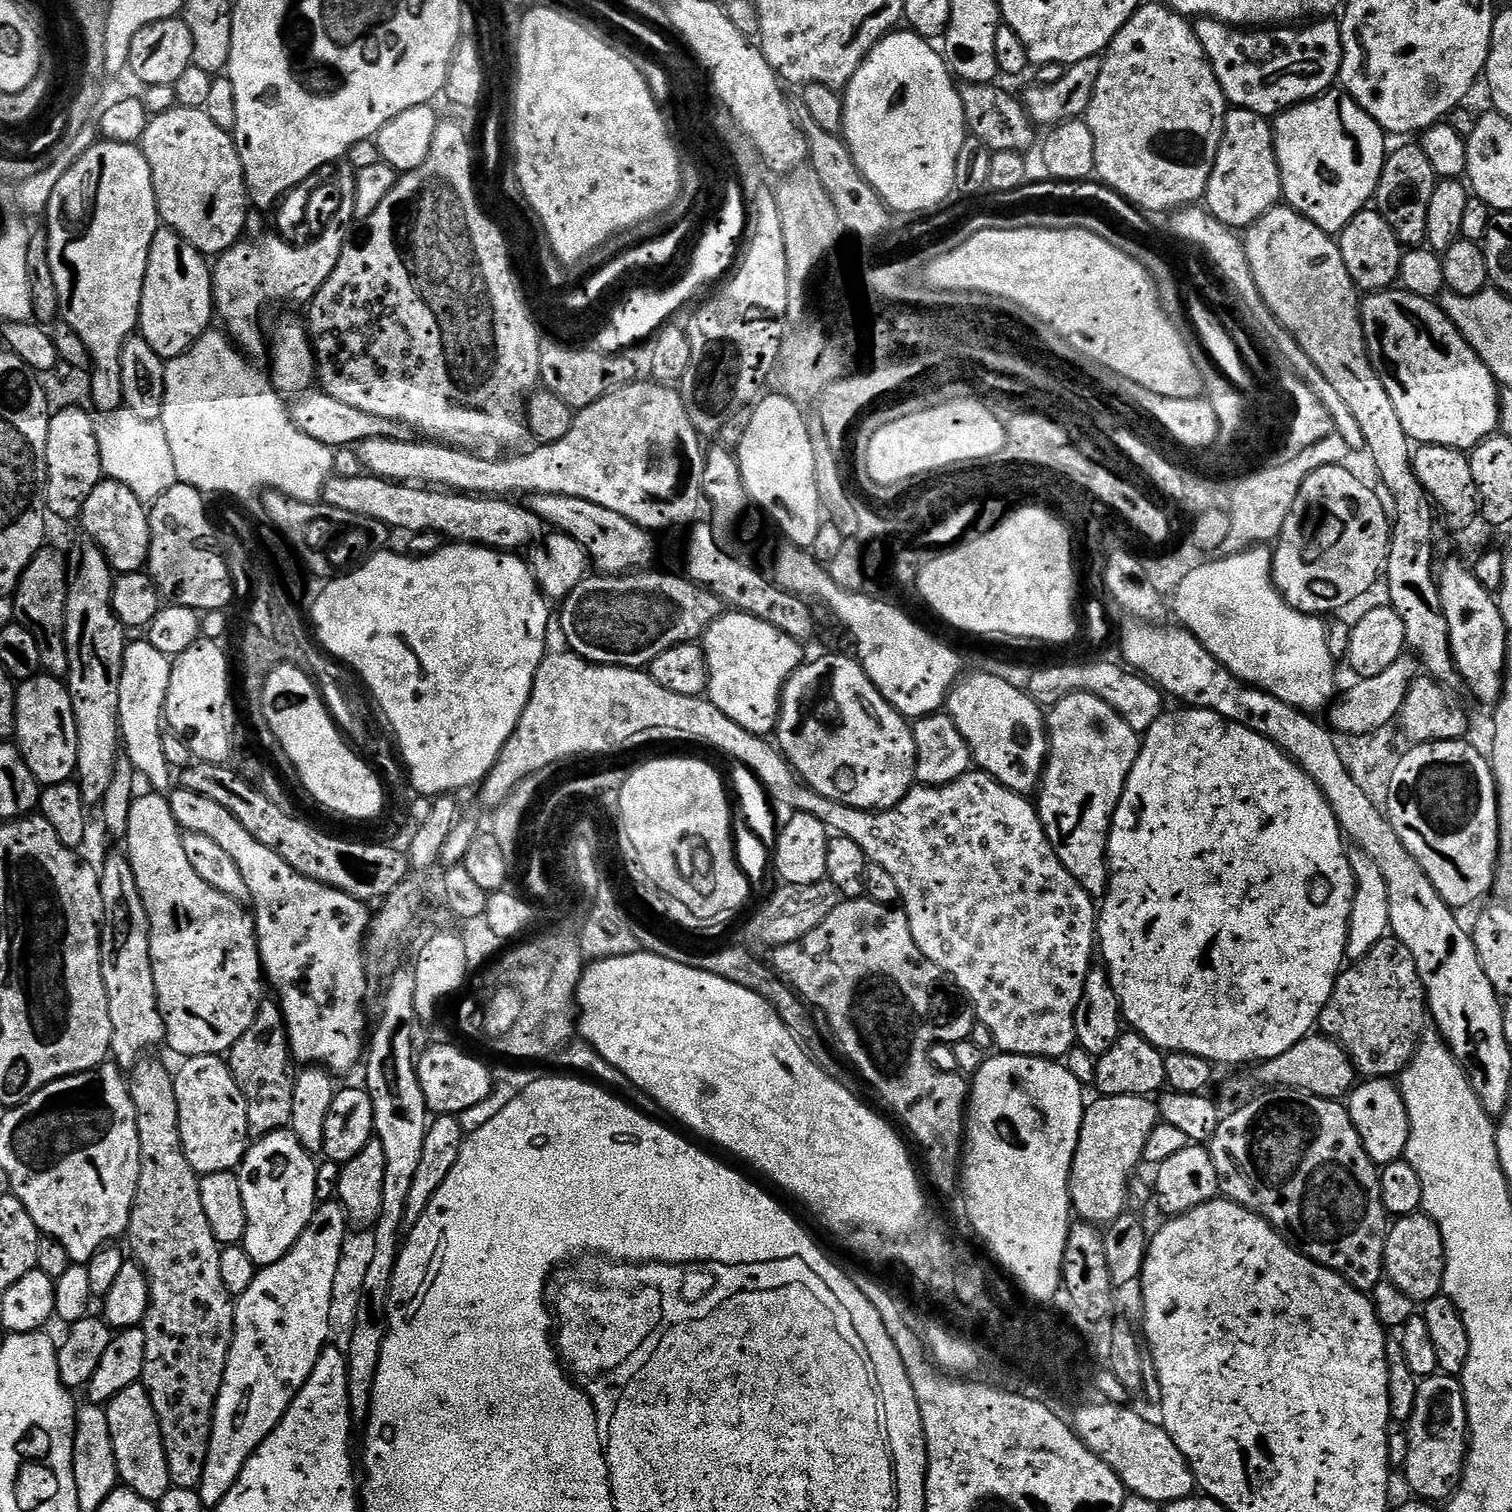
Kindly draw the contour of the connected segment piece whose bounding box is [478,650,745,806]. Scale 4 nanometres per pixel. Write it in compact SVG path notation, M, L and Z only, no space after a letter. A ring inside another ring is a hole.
M571 650L563 651L545 655L538 666L526 710L522 710L514 734L510 734L488 777L479 785L482 803L495 806L506 802L514 786L536 772L538 761L532 757L532 748L540 752L553 748L560 760L567 756L604 756L652 732L656 740L685 736L696 744L717 748L732 760L739 758L740 739L745 735L742 726L726 718L711 700L674 694L674 690L658 686L651 674L639 668L594 664Z

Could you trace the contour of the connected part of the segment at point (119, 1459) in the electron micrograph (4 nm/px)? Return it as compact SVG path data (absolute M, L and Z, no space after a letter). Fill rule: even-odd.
M143 1383L126 1386L122 1394L106 1405L110 1422L110 1438L114 1442L114 1458L118 1466L118 1477L123 1487L142 1494L142 1498L158 1502L172 1487L170 1470L166 1462L166 1450L160 1433L160 1423L152 1405L152 1395Z

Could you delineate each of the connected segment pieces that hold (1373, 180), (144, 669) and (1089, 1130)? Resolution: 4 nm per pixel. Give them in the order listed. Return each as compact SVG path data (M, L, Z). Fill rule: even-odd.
M1329 90L1314 100L1306 100L1303 104L1286 109L1275 117L1272 133L1276 139L1283 199L1289 208L1299 212L1322 231L1339 234L1357 214L1369 207L1384 169L1386 133L1380 123L1347 92Z
M145 639L127 643L124 647L118 688L122 750L137 773L143 779L147 778L150 784L148 786L161 794L171 789L172 767L166 762L165 751L162 750L164 704L166 691L169 689L171 669L171 659L161 651L155 650L154 646L150 646Z
M1100 1096L1089 1103L1084 1110L1082 1130L1078 1138L1076 1153L1072 1159L1072 1169L1068 1179L1068 1193L1072 1199L1072 1211L1083 1223L1107 1226L1119 1216L1125 1215L1129 1198L1129 1181L1136 1167L1141 1167L1146 1138L1160 1120L1160 1109L1155 1099L1147 1096Z

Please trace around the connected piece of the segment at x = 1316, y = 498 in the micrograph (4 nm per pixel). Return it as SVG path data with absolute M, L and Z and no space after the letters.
M1335 464L1319 468L1302 482L1272 554L1272 582L1291 608L1305 612L1307 616L1324 618L1327 612L1336 612L1362 599L1375 586L1376 579L1379 576L1381 579L1388 562L1388 543L1392 540L1390 512L1381 500L1376 497L1375 490L1367 488L1348 466Z

